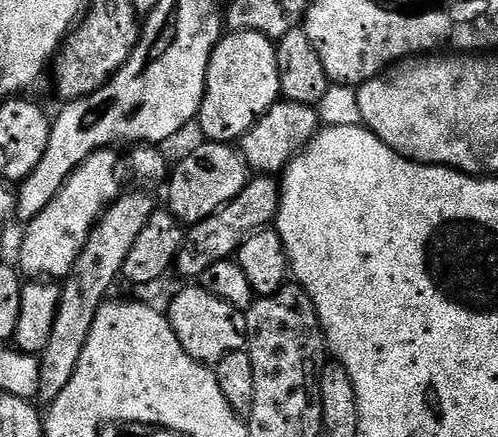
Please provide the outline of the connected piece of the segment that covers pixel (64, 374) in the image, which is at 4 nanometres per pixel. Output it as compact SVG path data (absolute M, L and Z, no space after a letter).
M125 192L120 195L117 202L112 203L111 206L105 209L104 213L101 214L99 222L92 227L90 236L86 240L86 248L82 248L82 252L78 256L78 260L74 264L74 268L68 274L68 277L63 279L62 289L60 291L60 307L56 313L56 319L54 320L54 328L50 332L50 340L46 344L44 353L39 355L40 360L40 391L38 393L39 401L44 401L44 404L51 404L54 399L62 392L62 388L66 388L66 384L70 384L70 376L74 376L74 368L78 368L78 360L82 356L82 348L86 348L86 336L90 336L90 328L94 328L94 316L98 312L98 308L103 304L104 301L109 297L108 294L112 290L112 285L115 284L116 278L118 279L123 275L124 265L126 264L126 256L130 256L130 248L134 246L134 240L138 240L138 236L142 233L142 228L146 228L146 220L150 220L150 216L158 208L158 202L155 202L148 194L132 194L136 192Z

